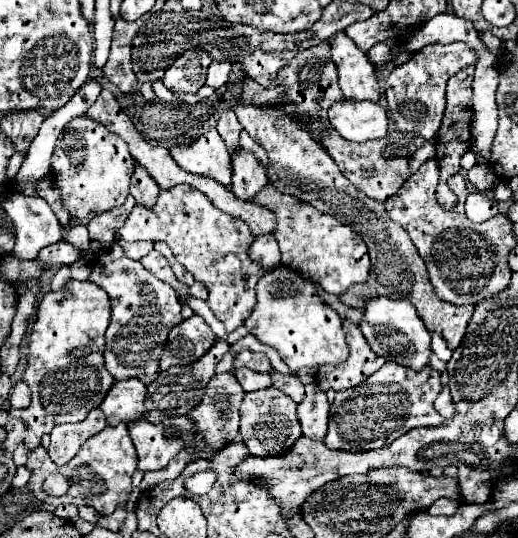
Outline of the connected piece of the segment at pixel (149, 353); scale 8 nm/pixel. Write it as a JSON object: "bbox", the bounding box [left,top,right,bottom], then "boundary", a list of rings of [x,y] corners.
{"bbox":[89,243,183,385],"boundary":[[[117,243],[113,249],[91,263],[89,281],[97,283],[103,291],[107,291],[113,313],[111,325],[105,333],[105,367],[117,379],[141,379],[145,385],[153,383],[159,375],[159,345],[167,343],[167,335],[171,327],[183,321],[181,303],[171,285],[155,279],[139,261],[127,259]]]}

